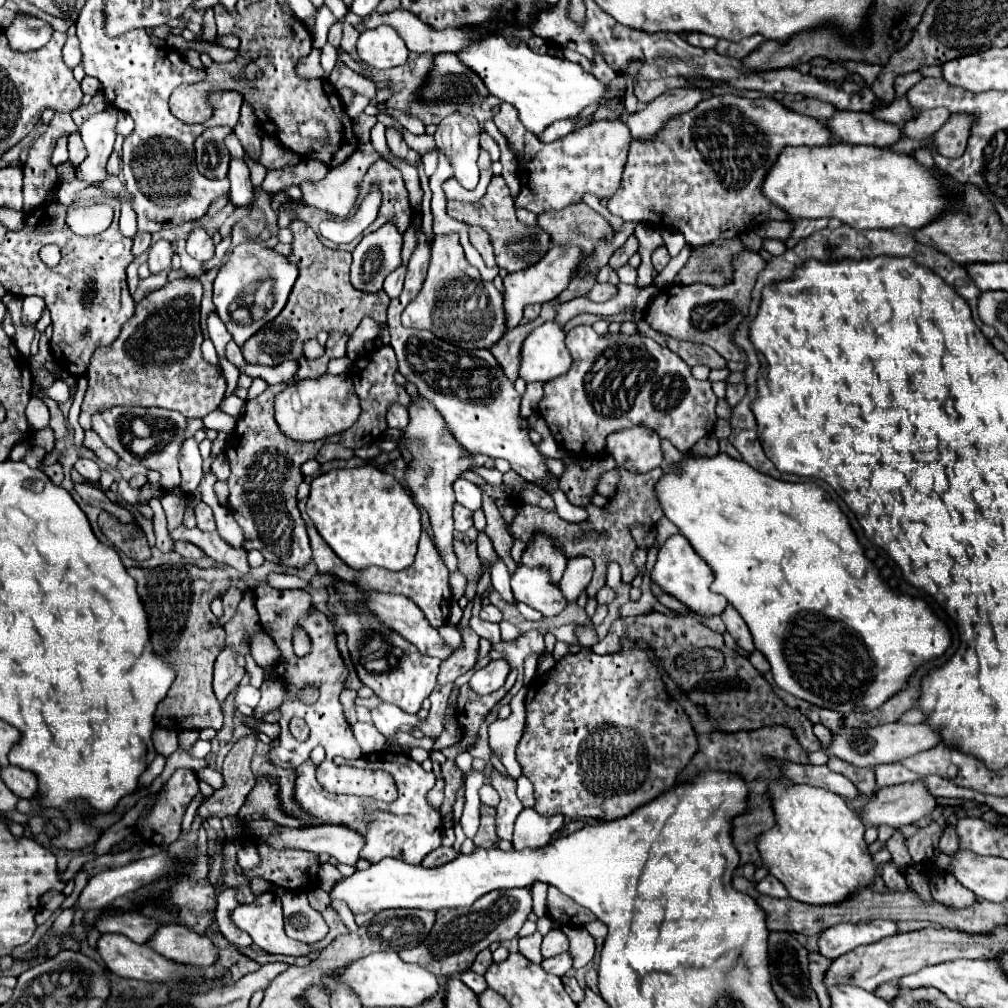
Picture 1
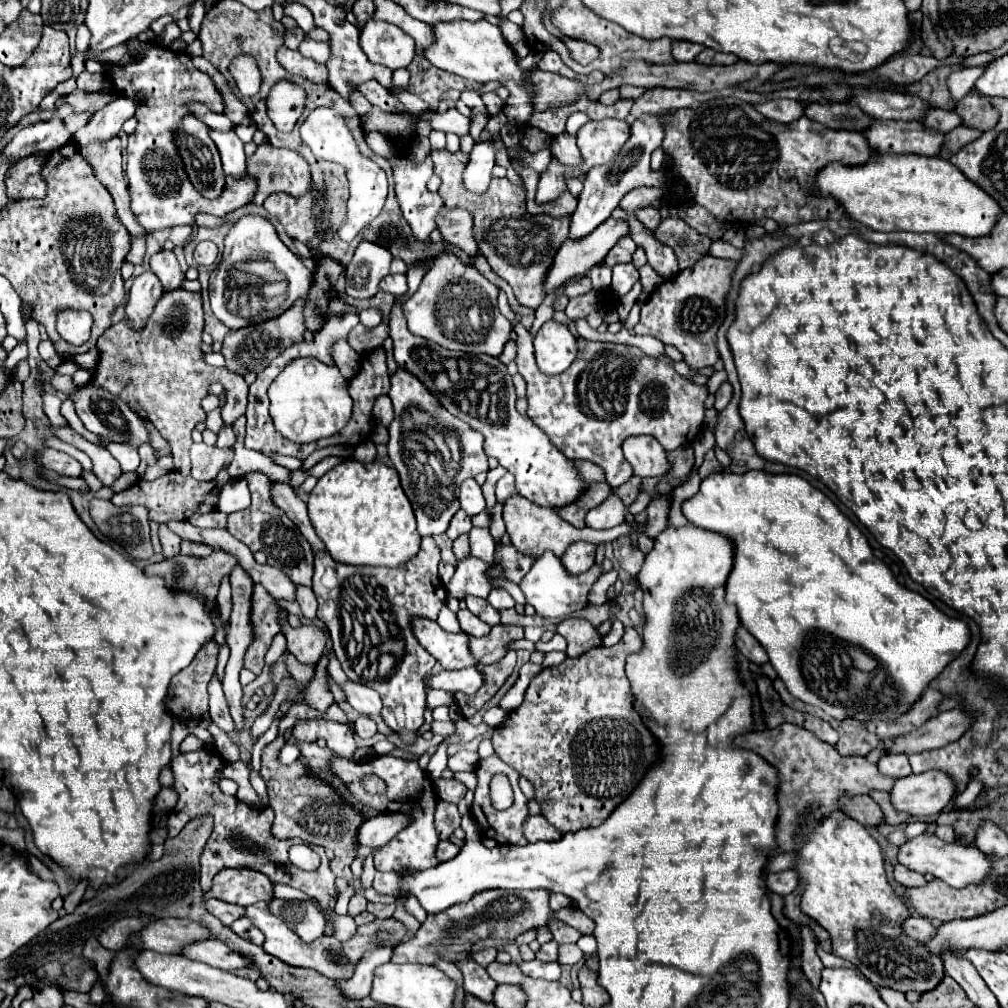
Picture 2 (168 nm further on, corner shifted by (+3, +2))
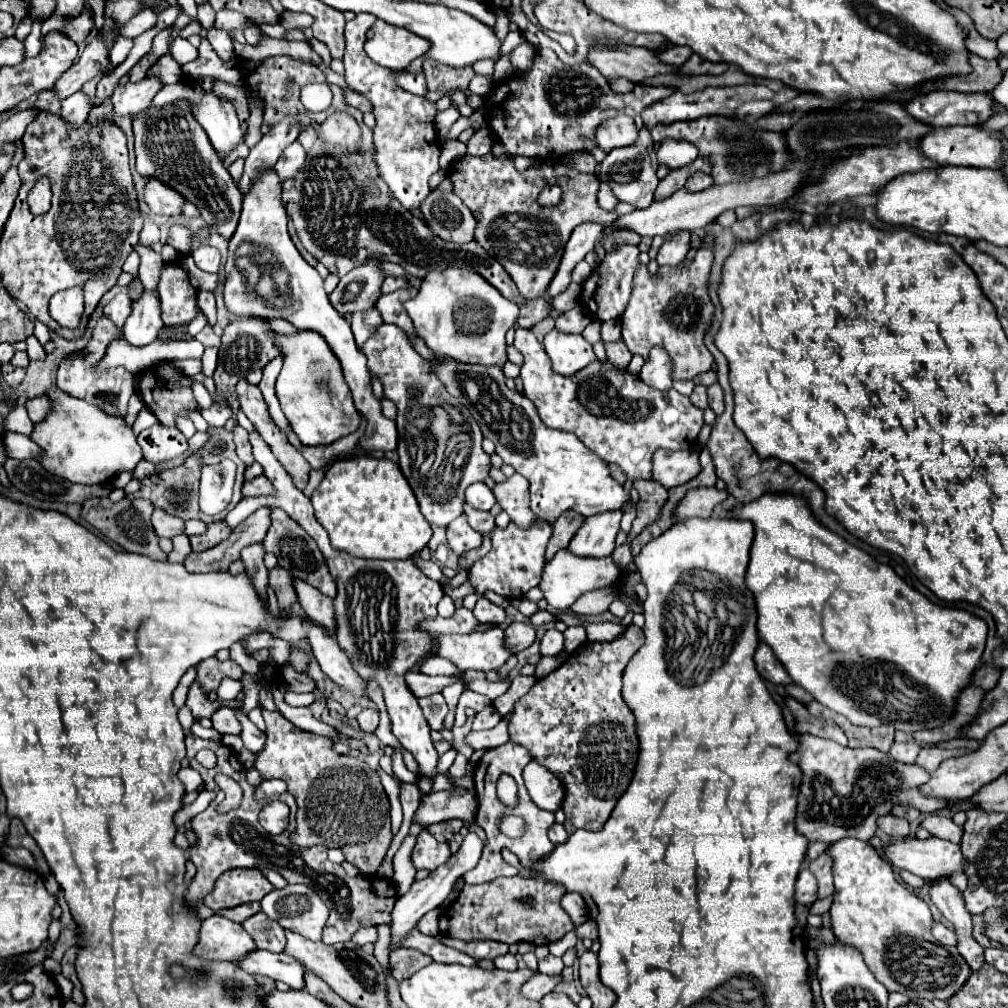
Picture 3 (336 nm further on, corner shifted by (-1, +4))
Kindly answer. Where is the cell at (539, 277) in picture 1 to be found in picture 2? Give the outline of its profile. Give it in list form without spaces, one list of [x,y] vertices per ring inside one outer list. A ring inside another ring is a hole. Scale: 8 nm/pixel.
[[[609,217],[605,223],[601,223],[591,235],[571,241],[567,239],[563,247],[557,251],[555,261],[547,273],[545,279],[545,291],[551,291],[565,283],[569,277],[583,275],[591,267],[601,265],[609,249],[621,239],[631,235],[631,229],[627,221]]]

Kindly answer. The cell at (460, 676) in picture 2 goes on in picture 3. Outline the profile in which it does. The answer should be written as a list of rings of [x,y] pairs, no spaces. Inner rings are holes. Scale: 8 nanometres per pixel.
[[[409,671],[405,675],[405,681],[407,681],[407,685],[411,687],[411,691],[417,697],[425,697],[425,695],[441,693],[447,685],[453,685],[453,683],[461,681],[461,677],[459,675],[451,675],[451,677],[445,677],[445,675],[425,675],[421,671]]]

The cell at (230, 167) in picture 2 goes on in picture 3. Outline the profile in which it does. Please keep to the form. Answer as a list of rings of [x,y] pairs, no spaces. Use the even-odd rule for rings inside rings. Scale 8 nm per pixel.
[[[183,83],[165,85],[165,87],[161,87],[161,89],[157,91],[157,95],[153,97],[151,105],[153,105],[153,107],[163,107],[163,105],[173,103],[173,101],[183,99],[183,97],[195,103],[195,107],[193,107],[195,119],[199,121],[199,125],[201,125],[201,127],[205,129],[205,133],[209,135],[209,139],[211,139],[211,143],[213,143],[213,147],[215,147],[215,151],[217,151],[219,155],[223,155],[223,159],[227,159],[227,157],[235,151],[235,147],[243,141],[243,137],[245,137],[243,129],[239,127],[239,119],[237,119],[237,113],[235,113],[235,109],[233,109],[233,105],[231,105],[227,99],[219,99],[219,97],[215,97],[213,93],[203,91],[201,85],[197,85],[197,83],[195,83],[195,85],[193,85],[193,83],[187,83],[187,87],[183,87]]]

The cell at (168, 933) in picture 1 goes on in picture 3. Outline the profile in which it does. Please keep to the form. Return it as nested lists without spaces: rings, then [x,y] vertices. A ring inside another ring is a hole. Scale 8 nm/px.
[[[263,949],[249,951],[239,961],[233,961],[239,969],[251,975],[267,975],[271,979],[287,983],[291,989],[303,989],[303,967],[295,963],[295,959],[289,959],[289,955],[271,953]]]

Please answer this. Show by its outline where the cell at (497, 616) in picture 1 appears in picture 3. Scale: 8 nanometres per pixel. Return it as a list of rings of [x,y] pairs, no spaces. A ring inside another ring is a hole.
[[[479,597],[475,607],[473,607],[473,615],[483,621],[483,623],[495,623],[501,625],[505,621],[505,609],[491,603],[487,597]]]

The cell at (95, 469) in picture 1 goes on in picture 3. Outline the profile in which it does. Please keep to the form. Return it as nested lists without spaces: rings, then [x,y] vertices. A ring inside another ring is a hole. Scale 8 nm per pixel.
[[[5,433],[7,453],[13,459],[39,459],[43,455],[41,447],[31,441],[29,435],[21,433]]]

